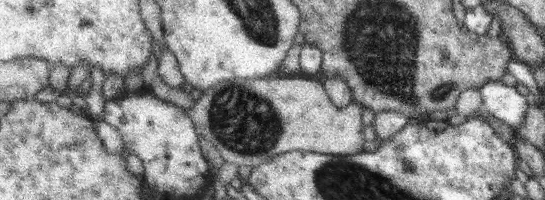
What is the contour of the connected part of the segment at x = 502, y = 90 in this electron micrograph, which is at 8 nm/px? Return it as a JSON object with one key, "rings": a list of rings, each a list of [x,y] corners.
{"rings":[[[489,81],[482,84],[478,91],[493,123],[503,123],[515,128],[523,122],[528,101],[526,96],[515,90],[515,87],[507,86],[500,81]]]}

